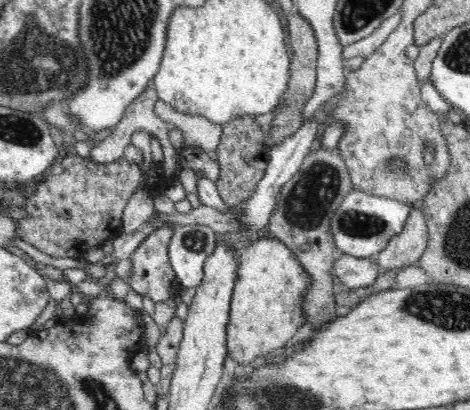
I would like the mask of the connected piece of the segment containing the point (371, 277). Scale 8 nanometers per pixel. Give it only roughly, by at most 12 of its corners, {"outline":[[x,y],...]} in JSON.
{"outline":[[340,254],[332,272],[350,290],[376,284],[378,264]]}

